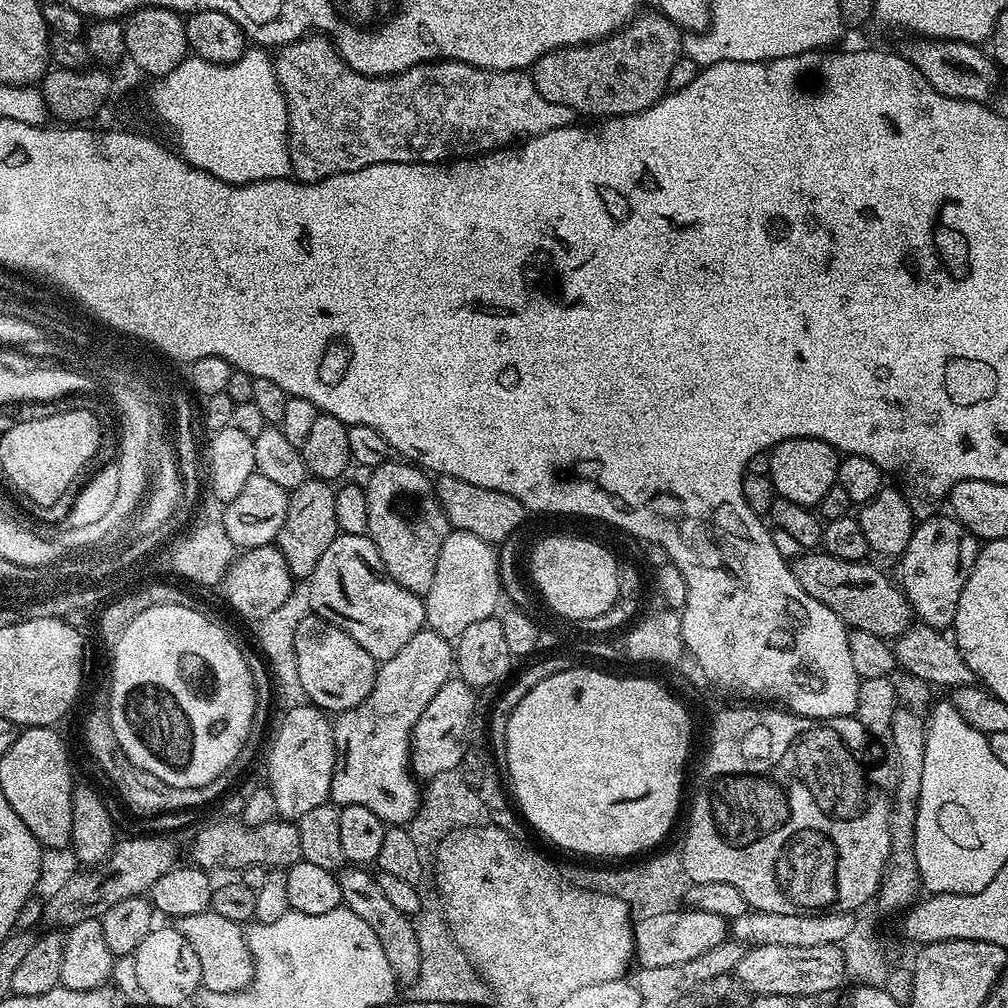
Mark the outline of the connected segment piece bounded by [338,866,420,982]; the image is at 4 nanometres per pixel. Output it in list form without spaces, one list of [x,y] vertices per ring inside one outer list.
[[[345,867],[338,879],[343,907],[354,910],[354,914],[358,914],[358,918],[362,918],[362,922],[366,922],[374,934],[378,934],[378,942],[382,942],[382,954],[386,954],[386,962],[390,964],[397,981],[415,981],[420,974],[420,943],[416,937],[415,923],[386,899],[386,894],[382,894],[382,888],[376,882],[376,876],[363,867]]]

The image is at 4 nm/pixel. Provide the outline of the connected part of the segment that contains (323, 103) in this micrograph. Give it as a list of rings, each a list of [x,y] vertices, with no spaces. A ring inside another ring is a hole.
[[[319,34],[283,45],[275,53],[274,63],[288,111],[291,175],[306,184],[375,164],[438,164],[453,158],[475,158],[530,136],[569,128],[578,120],[578,113],[570,106],[546,102],[524,70],[503,72],[470,66],[461,60],[433,60],[392,76],[363,76],[340,57],[331,40]]]

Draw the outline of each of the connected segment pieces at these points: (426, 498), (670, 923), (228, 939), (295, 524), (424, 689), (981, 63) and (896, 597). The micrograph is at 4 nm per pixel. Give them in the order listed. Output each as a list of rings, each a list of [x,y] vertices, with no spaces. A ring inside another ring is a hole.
[[[396,458],[371,469],[369,476],[372,477],[364,488],[370,506],[366,535],[372,539],[382,558],[388,579],[423,598],[430,590],[430,582],[434,582],[438,550],[442,550],[442,542],[450,531],[446,514],[436,500],[433,481],[425,469]]]
[[[687,906],[679,910],[660,913],[657,917],[641,915],[634,924],[636,950],[634,960],[640,968],[657,968],[658,966],[678,966],[678,962],[690,962],[706,950],[714,950],[730,932],[729,921],[718,914],[706,914]]]
[[[210,910],[202,914],[186,914],[174,921],[174,927],[198,954],[200,983],[209,992],[240,992],[252,982],[256,967],[248,949],[248,937],[241,925],[222,918]]]
[[[306,478],[302,482],[302,486],[291,489],[286,510],[286,522],[279,534],[276,535],[274,544],[284,555],[293,577],[307,578],[311,576],[318,558],[322,558],[326,546],[330,546],[330,542],[334,542],[337,534],[338,529],[334,518],[334,488],[331,483]]]
[[[422,630],[418,634],[414,634],[414,638],[410,638],[410,642],[406,642],[406,646],[402,646],[402,650],[398,650],[398,654],[394,654],[394,658],[383,661],[383,663],[377,667],[376,681],[370,690],[370,694],[366,694],[366,698],[358,706],[339,713],[339,715],[335,717],[332,726],[334,750],[336,751],[334,772],[332,774],[332,781],[330,782],[330,800],[333,805],[339,806],[340,808],[345,808],[346,806],[366,806],[366,810],[374,810],[374,814],[378,814],[378,818],[384,821],[385,825],[388,826],[404,826],[414,820],[421,806],[422,788],[410,767],[412,727],[418,722],[418,718],[422,718],[422,710],[426,710],[426,705],[430,703],[430,698],[434,698],[434,694],[438,694],[438,690],[442,690],[442,686],[453,675],[453,672],[454,648],[450,643],[449,637],[439,636],[437,632],[431,630]]]
[[[908,38],[902,47],[902,54],[920,71],[922,78],[926,78],[926,82],[938,90],[938,94],[946,98],[988,102],[992,95],[997,95],[996,83],[999,82],[1001,73],[995,60],[982,49],[983,47],[970,44],[967,40]]]
[[[810,550],[801,553],[791,561],[790,567],[795,581],[802,586],[802,590],[837,614],[849,629],[867,630],[872,634],[878,634],[881,640],[888,640],[888,638],[892,640],[911,627],[914,613],[903,591],[871,564],[869,561],[860,560],[846,562],[845,559],[834,558],[823,550]]]

